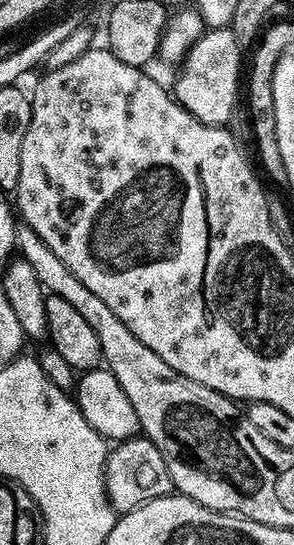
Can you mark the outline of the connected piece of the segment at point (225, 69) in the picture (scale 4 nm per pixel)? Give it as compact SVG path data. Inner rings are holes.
M230 27L226 28L207 28L201 38L197 38L197 42L193 42L193 46L189 50L189 54L178 65L177 72L179 77L175 80L175 88L173 87L173 95L178 100L179 105L185 110L189 110L189 114L193 114L201 122L206 124L226 125L227 119L235 112L235 99L241 96L241 76L239 80L239 53L241 47L237 38L234 36Z

